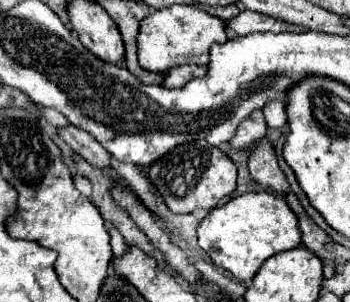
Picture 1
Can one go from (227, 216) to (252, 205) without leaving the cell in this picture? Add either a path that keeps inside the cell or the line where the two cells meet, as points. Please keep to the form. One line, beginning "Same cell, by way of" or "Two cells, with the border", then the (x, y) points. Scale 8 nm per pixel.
Same cell, by way of (239, 210)

